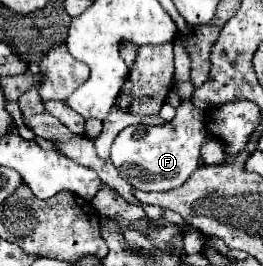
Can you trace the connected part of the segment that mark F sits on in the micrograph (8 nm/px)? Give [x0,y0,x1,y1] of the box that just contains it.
[111,36,207,192]

